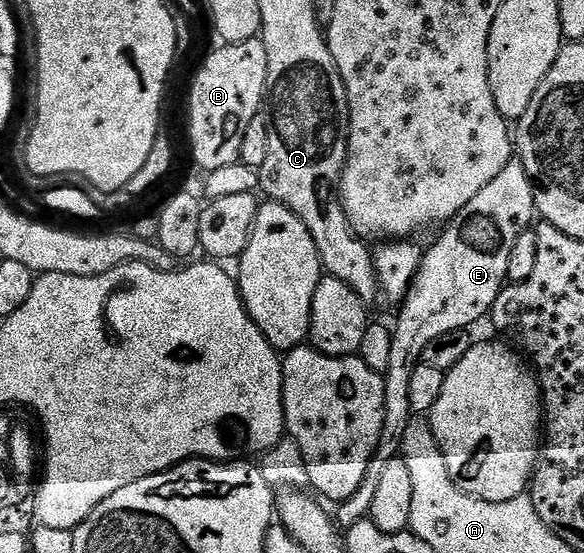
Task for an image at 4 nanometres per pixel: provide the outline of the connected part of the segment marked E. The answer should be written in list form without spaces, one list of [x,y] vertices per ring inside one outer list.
[[[512,161],[442,228],[443,236],[431,248],[428,246],[424,250],[419,272],[398,308],[399,320],[393,323],[389,369],[382,372],[385,421],[381,425],[381,437],[377,441],[375,455],[369,461],[369,469],[365,469],[365,481],[357,485],[357,493],[353,493],[353,497],[338,504],[337,523],[340,528],[346,529],[370,516],[373,497],[385,465],[389,465],[391,459],[400,458],[405,429],[413,418],[409,405],[410,379],[426,347],[442,334],[471,329],[478,319],[486,320],[490,316],[492,305],[509,283],[509,253],[513,253],[519,234],[528,230],[536,219],[535,185],[529,173],[525,173],[525,165]]]

